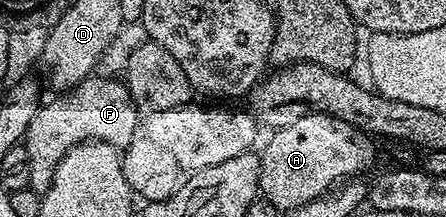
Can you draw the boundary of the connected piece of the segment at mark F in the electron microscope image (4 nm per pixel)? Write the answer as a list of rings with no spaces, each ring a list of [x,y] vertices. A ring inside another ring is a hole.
[[[91,76],[78,86],[59,93],[59,98],[43,101],[32,124],[28,124],[24,149],[28,168],[29,189],[39,196],[46,195],[53,183],[54,170],[64,160],[65,154],[85,142],[105,142],[110,146],[125,148],[140,121],[139,107],[125,81]]]

